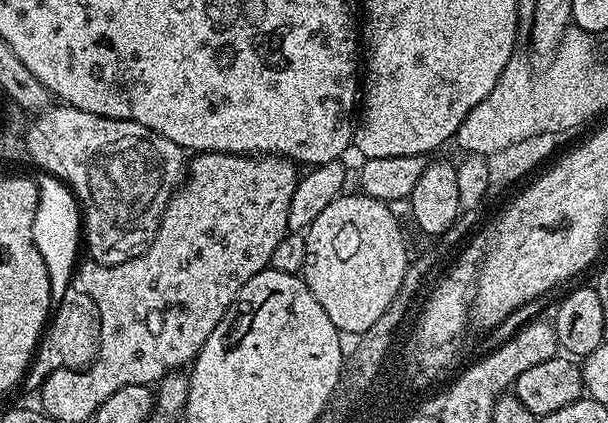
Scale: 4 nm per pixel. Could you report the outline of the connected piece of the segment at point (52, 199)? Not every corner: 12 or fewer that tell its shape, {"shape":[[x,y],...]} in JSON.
{"shape":[[49,172],[37,182],[33,241],[50,299],[64,298],[80,252],[81,207]]}

